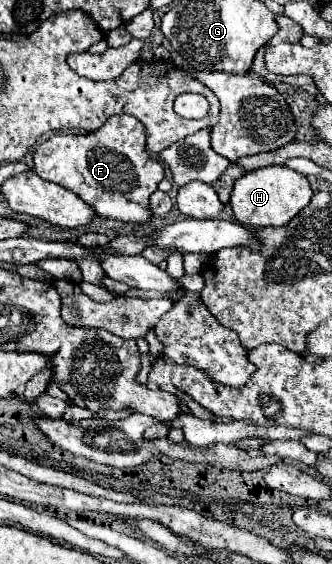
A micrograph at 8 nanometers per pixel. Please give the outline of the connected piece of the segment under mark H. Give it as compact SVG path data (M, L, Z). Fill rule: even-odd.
M266 166L244 174L236 180L230 206L240 224L250 228L284 226L312 200L312 188L306 176L290 170L288 166Z

